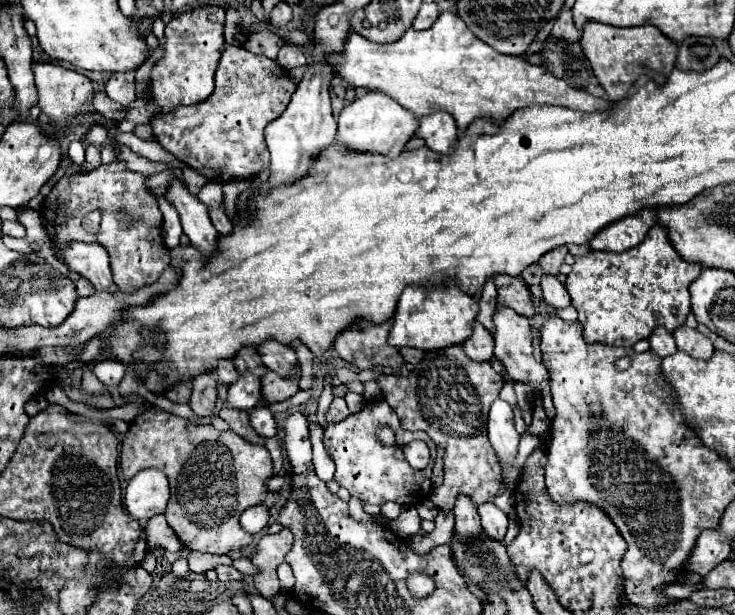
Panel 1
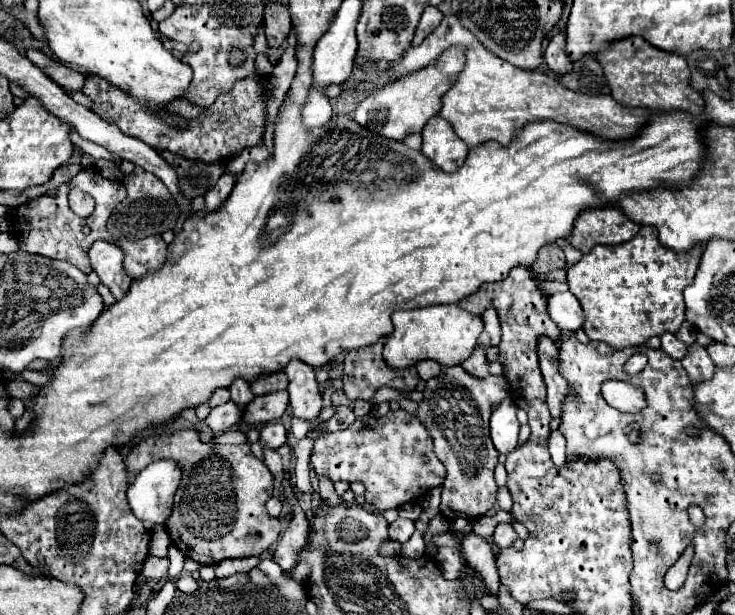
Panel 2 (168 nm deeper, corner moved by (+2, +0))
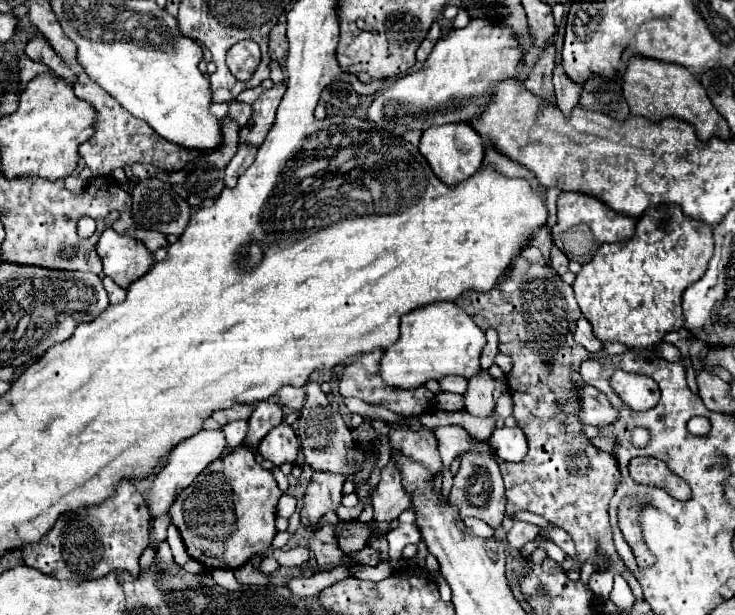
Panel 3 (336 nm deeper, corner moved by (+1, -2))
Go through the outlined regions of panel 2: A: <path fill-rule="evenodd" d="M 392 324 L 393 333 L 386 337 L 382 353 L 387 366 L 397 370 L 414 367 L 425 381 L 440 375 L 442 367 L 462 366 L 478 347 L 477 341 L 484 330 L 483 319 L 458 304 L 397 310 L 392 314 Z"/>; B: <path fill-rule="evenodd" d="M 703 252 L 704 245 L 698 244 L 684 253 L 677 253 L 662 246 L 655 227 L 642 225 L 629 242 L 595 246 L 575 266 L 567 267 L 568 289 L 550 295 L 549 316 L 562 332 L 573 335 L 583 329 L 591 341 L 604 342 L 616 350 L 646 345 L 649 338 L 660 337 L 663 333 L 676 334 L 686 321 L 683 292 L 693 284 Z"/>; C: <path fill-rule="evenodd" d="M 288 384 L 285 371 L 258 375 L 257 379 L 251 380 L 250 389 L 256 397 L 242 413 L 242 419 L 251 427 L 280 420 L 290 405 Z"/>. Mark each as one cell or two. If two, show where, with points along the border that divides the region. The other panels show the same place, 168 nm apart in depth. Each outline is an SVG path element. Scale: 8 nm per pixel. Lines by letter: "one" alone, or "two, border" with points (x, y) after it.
A: two, border (442, 366), (433, 359), (425, 359), (419, 361), (414, 367)
B: two, border (568, 288), (576, 297), (583, 312), (583, 328)
C: two, border (286, 391), (283, 389), (264, 393), (256, 397)

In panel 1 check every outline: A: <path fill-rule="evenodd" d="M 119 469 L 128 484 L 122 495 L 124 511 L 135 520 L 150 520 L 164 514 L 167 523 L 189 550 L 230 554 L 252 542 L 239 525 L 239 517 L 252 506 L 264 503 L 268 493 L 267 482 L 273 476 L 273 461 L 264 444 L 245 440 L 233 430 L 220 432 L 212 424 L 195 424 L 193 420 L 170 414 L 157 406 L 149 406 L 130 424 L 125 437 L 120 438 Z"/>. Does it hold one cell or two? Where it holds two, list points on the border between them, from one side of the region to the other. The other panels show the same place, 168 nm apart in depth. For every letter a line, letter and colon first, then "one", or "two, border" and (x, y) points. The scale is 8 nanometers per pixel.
A: two, border (127, 480), (142, 469), (160, 470), (167, 478), (169, 487), (164, 513)

